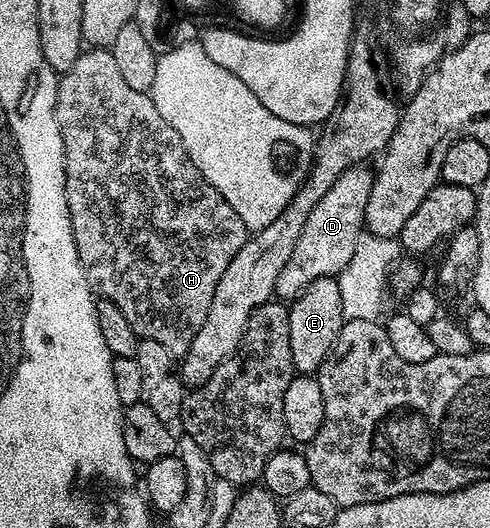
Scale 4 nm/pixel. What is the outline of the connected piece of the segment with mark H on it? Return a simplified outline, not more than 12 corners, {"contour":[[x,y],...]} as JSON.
{"contour":[[112,50],[55,115],[79,265],[185,356],[250,238]]}

